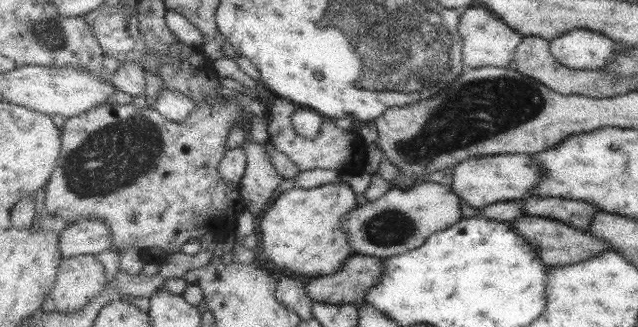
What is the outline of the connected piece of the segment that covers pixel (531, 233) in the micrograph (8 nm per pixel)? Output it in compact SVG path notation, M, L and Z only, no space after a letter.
M526 215L521 219L513 220L513 223L509 223L509 226L513 226L521 236L527 237L527 242L539 253L541 262L548 264L549 267L567 266L589 261L603 255L605 251L611 250L609 242L591 236L591 234L587 234L587 231L578 230L576 227L558 220Z

